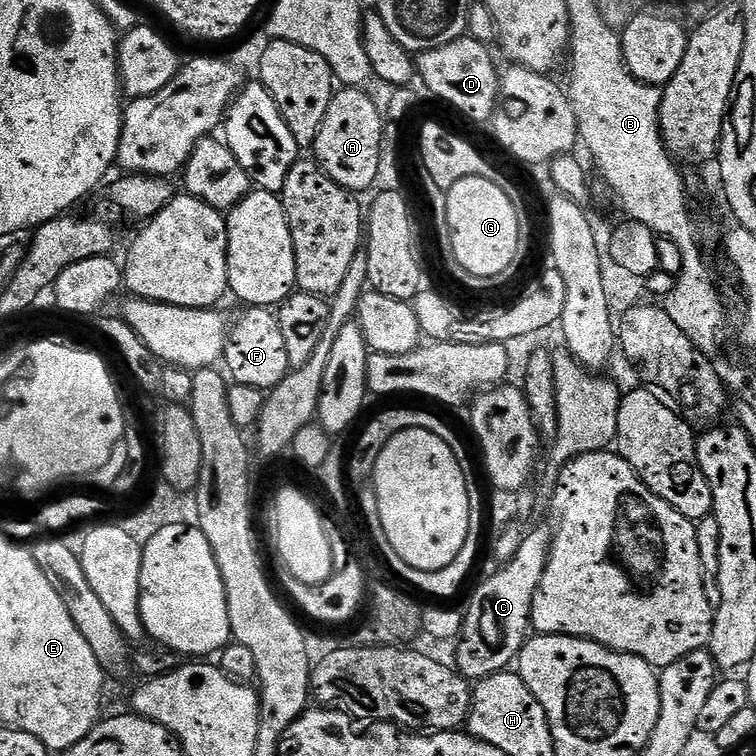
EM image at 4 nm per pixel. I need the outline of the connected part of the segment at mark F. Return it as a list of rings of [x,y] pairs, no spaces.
[[[248,306],[243,309],[245,312],[236,320],[236,325],[231,325],[226,336],[224,346],[223,363],[228,363],[228,368],[232,371],[231,379],[237,385],[257,388],[261,390],[271,390],[279,386],[290,373],[290,354],[286,352],[286,337],[282,334],[280,317],[271,307],[268,306]]]

